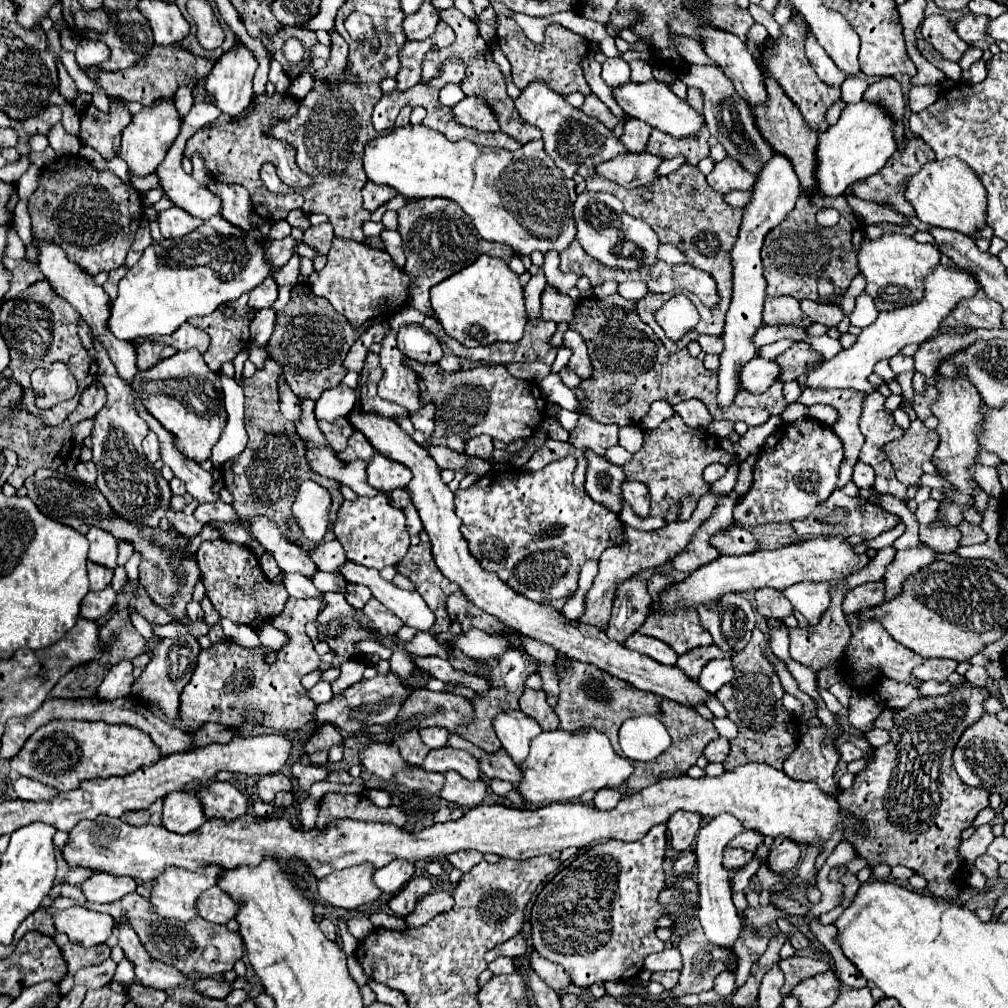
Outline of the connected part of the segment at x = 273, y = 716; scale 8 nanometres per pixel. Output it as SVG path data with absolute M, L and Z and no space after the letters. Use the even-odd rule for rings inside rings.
M289 598L283 612L271 620L273 626L287 632L289 642L279 650L277 662L267 666L263 662L263 654L271 652L271 648L243 648L235 642L219 642L209 650L199 652L197 668L183 688L179 698L179 720L175 720L175 728L183 728L183 732L195 732L207 722L219 722L229 728L239 728L245 720L247 710L257 710L263 714L261 724L265 728L277 732L293 732L305 730L305 724L311 720L311 712L315 710L313 700L307 698L307 690L299 684L301 678L313 670L317 670L319 654L313 652L313 642L305 634L305 624L315 622L321 598L311 600L295 600Z

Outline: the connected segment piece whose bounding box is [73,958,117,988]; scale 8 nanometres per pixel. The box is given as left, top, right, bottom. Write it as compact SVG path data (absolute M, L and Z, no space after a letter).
M107 958L103 964L99 966L91 966L91 968L81 968L79 972L75 972L75 982L81 982L85 984L87 988L101 988L105 984L109 984L109 980L113 980L113 974L115 974L115 968L117 964Z

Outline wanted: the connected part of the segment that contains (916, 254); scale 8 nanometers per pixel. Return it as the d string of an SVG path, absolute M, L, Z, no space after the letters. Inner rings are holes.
M883 234L877 240L865 238L857 248L857 266L867 282L865 292L879 310L895 310L919 302L923 296L923 280L937 264L939 250L933 244L917 244L905 234Z

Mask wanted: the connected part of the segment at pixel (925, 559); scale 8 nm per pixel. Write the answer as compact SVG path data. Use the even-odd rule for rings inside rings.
M921 546L921 548L913 548L913 550L901 550L897 552L893 564L889 564L887 574L885 574L885 590L887 596L885 600L891 600L893 596L897 596L901 592L903 580L911 574L915 574L917 570L921 570L923 566L935 562L935 550L929 546Z

